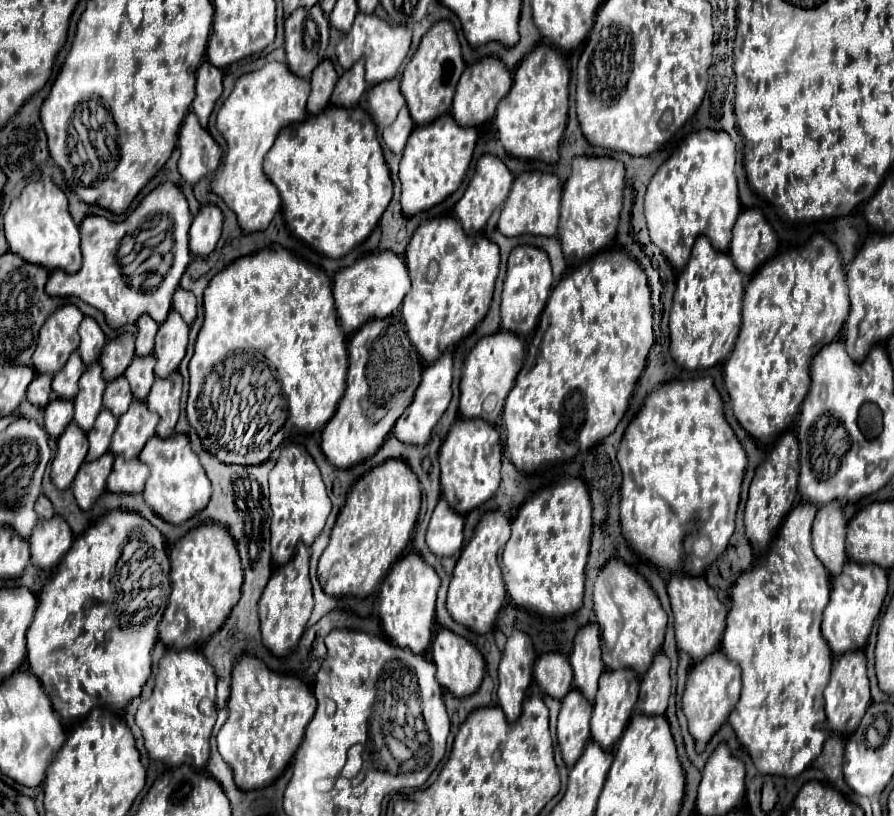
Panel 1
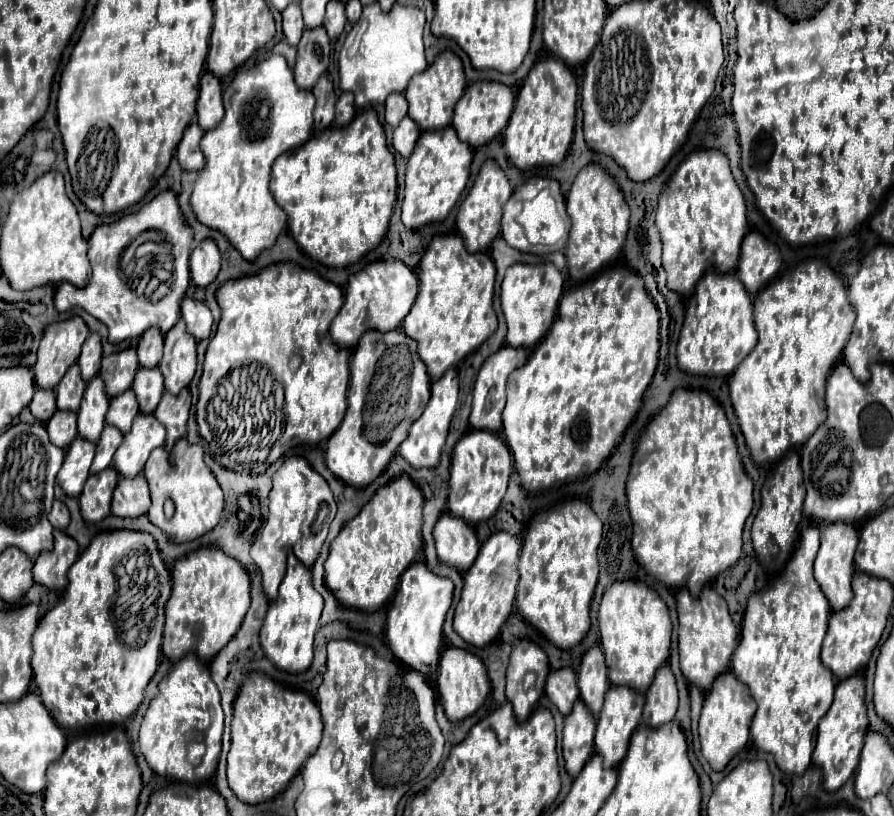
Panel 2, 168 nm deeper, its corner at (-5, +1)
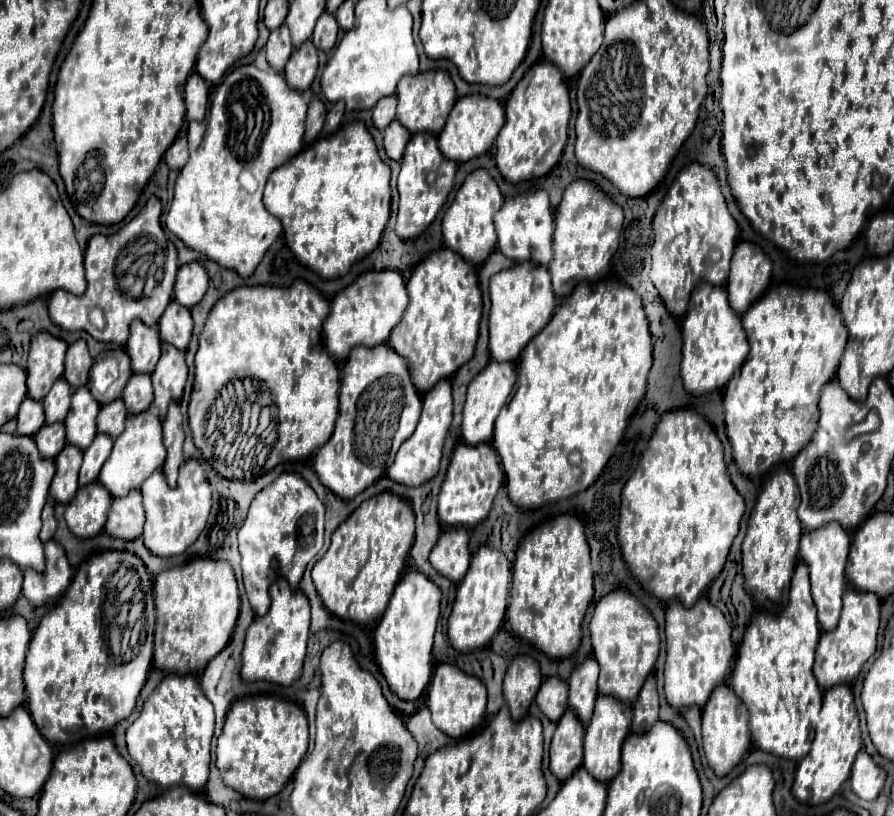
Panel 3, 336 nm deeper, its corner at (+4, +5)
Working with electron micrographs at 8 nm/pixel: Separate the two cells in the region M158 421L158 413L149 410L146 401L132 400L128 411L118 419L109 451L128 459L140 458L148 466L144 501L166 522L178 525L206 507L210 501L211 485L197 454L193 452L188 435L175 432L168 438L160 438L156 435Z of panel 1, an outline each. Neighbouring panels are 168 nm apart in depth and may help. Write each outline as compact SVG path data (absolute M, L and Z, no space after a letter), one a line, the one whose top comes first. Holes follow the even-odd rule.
M132 400L128 411L118 419L109 451L128 459L138 457L149 438L156 435L158 413L149 410L146 401Z
M175 432L168 438L152 436L137 458L140 458L149 469L143 490L144 501L155 514L165 518L166 522L182 524L194 513L203 510L210 501L210 481L200 465L197 454L193 452L187 434Z

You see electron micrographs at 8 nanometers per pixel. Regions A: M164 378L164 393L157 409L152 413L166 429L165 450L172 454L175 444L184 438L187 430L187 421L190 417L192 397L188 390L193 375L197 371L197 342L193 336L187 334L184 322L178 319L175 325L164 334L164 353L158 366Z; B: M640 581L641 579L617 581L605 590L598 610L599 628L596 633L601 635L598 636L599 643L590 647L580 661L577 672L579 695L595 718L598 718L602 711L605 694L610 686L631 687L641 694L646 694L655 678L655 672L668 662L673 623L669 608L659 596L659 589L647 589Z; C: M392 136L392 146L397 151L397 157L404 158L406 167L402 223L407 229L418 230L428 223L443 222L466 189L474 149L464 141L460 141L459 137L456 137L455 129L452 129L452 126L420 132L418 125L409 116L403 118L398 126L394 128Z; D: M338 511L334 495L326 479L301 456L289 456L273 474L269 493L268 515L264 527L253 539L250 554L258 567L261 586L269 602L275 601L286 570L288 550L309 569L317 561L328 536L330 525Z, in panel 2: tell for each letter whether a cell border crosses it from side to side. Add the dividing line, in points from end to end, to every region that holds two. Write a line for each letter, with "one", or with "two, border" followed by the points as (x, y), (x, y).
A: two, border (187, 388), (183, 388), (177, 395), (172, 394), (166, 389), (164, 390)
B: two, border (599, 643), (599, 648), (602, 651), (606, 664), (608, 681), (611, 685)
C: two, border (420, 132), (412, 152), (405, 161)
D: one

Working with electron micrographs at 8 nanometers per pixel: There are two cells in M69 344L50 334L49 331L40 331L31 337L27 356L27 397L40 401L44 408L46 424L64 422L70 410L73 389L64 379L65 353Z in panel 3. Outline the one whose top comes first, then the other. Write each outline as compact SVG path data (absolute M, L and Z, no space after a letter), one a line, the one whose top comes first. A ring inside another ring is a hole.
M40 331L31 337L27 356L27 397L42 402L53 383L63 376L65 353L69 344L50 334Z
M60 376L52 388L46 394L46 397L42 398L42 405L44 408L46 424L54 422L64 422L66 414L70 410L71 397L73 389L68 381Z

